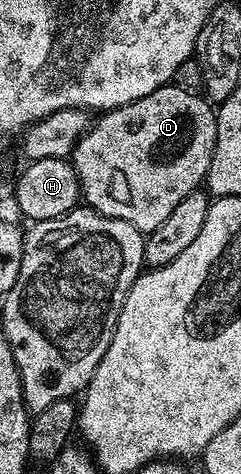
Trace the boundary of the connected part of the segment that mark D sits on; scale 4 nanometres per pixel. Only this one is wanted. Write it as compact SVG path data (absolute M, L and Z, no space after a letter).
M170 84L160 86L151 96L143 96L126 106L105 110L102 118L92 123L74 148L71 161L79 176L84 205L103 216L127 220L142 234L150 234L192 190L204 183L211 168L211 156L217 139L217 115L214 107L200 93Z

